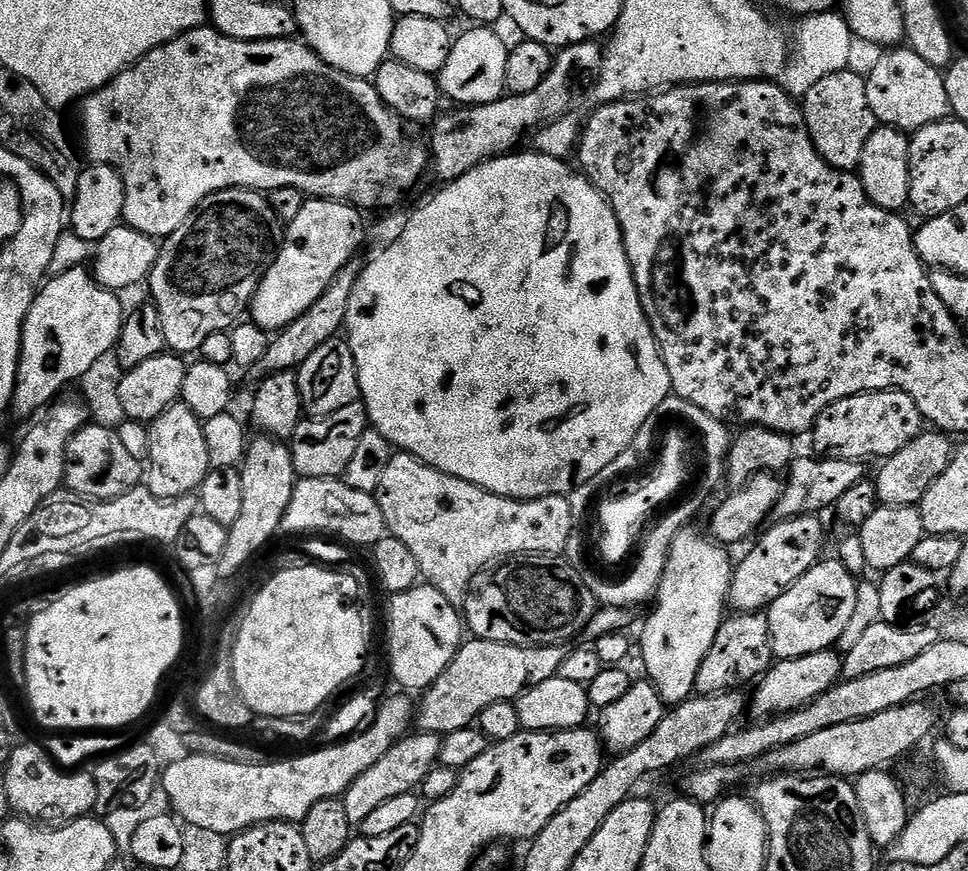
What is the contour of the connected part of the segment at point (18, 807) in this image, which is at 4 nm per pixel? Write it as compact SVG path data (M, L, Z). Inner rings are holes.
M17 743L2 772L9 809L17 817L39 822L44 826L59 826L79 820L95 809L98 798L96 777L91 771L86 771L65 771L57 761L47 764L43 753L36 751L36 748L24 748Z

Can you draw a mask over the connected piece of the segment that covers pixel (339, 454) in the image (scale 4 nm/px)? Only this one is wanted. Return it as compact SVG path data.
M361 399L350 402L350 406L342 406L342 410L334 410L334 414L301 419L290 438L297 477L331 480L343 477L354 458L362 434L369 431L369 428L368 411Z

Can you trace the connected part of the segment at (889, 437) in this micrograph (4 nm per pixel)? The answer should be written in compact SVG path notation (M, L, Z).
M895 390L890 392L863 392L857 396L842 398L838 402L834 402L834 406L822 410L822 414L816 419L816 424L812 427L810 439L816 443L816 448L820 451L817 453L821 457L829 460L868 462L871 456L887 458L898 454L898 450L906 447L915 436L920 435L921 431L922 417L914 398L910 398L910 394Z

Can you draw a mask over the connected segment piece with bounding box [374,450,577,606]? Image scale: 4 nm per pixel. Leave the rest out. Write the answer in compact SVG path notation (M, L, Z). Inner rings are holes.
M399 450L393 451L392 457L390 458L390 466L386 466L382 483L379 484L378 490L374 495L378 506L382 510L385 529L387 529L391 536L398 538L398 542L403 542L404 545L411 550L414 554L414 558L418 561L420 575L428 585L432 588L436 588L442 594L446 594L448 601L457 606L463 605L465 598L468 596L468 590L472 587L473 578L476 577L478 573L485 571L489 566L503 561L505 558L523 556L525 554L559 556L567 553L568 543L570 542L570 530L577 527L574 522L574 514L572 513L572 502L568 496L547 496L546 498L538 498L537 500L511 500L505 496L490 494L486 490L482 490L462 478L454 478L450 474L446 474L426 462L422 462L416 456L411 456L409 452L401 452Z

